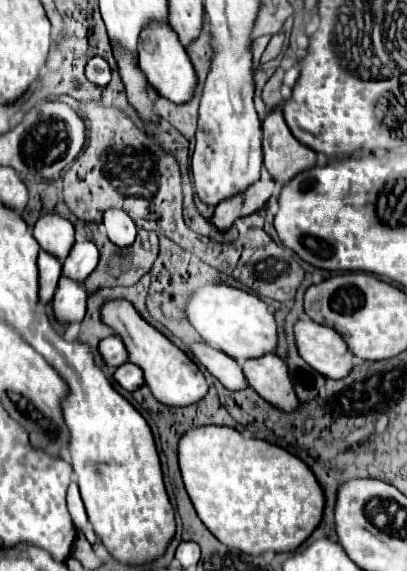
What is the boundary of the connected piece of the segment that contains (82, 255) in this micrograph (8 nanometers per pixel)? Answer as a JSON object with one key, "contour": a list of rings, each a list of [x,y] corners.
{"contour":[[[77,241],[63,263],[63,275],[73,281],[85,281],[87,275],[97,267],[99,251],[93,241]]]}

